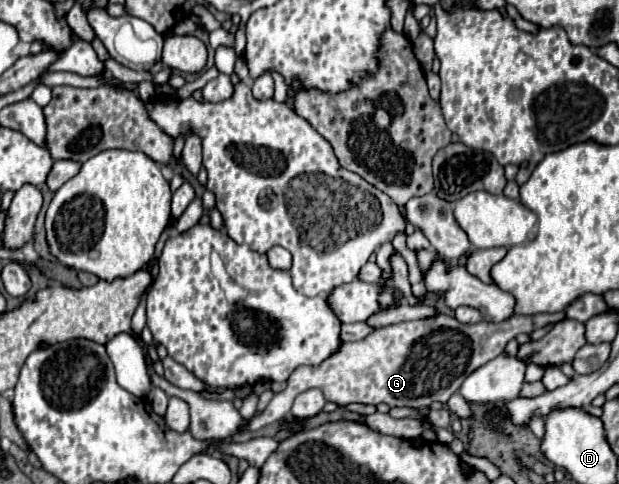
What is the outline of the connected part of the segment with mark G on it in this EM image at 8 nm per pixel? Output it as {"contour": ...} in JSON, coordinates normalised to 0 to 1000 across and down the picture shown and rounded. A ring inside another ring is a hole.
{"contour":[[[911,643],[856,655],[827,651],[811,667],[775,663],[769,671],[750,671],[733,655],[701,651],[604,680],[598,692],[591,692],[591,700],[553,709],[553,717],[546,717],[546,725],[517,754],[481,758],[468,775],[465,800],[446,812],[436,837],[423,853],[401,866],[388,890],[417,890],[426,878],[452,870],[468,853],[478,816],[504,800],[520,804],[530,829],[540,829],[553,841],[562,833],[624,833],[630,841],[691,841],[701,829],[721,833],[724,820],[743,804],[746,787],[763,767],[805,738],[824,700],[840,688],[856,688],[869,676],[901,667],[908,659],[914,659]]]}

